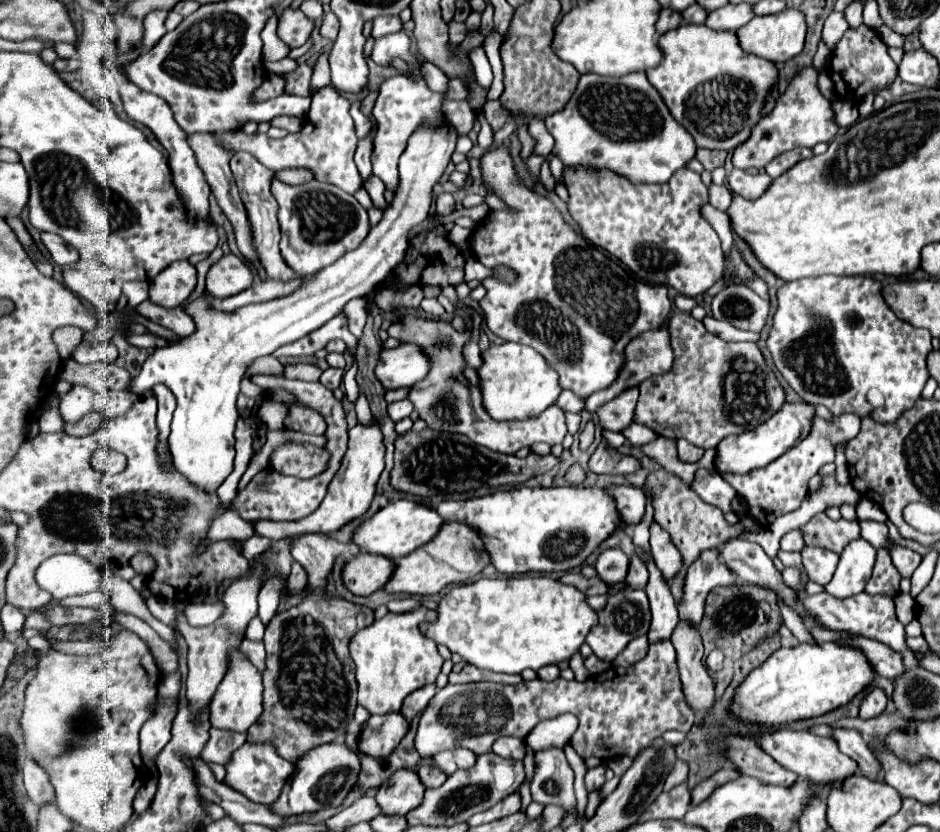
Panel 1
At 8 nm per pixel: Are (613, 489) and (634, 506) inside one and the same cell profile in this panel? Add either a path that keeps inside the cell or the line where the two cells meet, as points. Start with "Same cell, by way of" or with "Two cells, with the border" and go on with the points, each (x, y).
Same cell, by way of (634, 505)

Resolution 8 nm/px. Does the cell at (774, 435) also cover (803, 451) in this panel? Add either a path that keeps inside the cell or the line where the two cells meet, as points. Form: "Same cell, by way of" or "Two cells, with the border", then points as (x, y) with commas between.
Two cells, with the border (756, 470), (768, 466), (776, 458), (780, 458), (798, 442), (801, 442), (809, 434), (811, 421), (815, 415)

